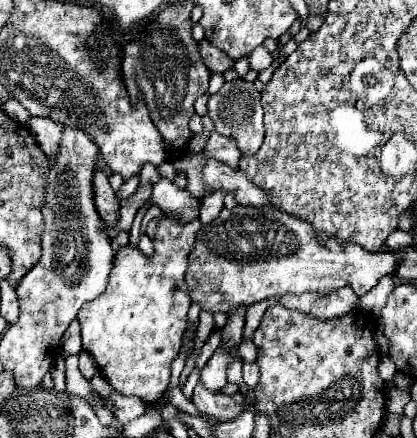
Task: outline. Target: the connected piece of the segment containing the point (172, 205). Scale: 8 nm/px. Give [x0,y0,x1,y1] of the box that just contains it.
[152,178,202,222]

